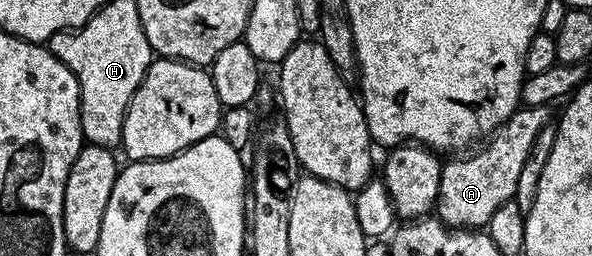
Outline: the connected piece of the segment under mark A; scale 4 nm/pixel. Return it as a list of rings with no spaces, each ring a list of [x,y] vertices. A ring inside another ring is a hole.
[[[549,105],[520,107],[501,127],[494,130],[485,144],[478,147],[483,149],[475,148],[465,155],[450,159],[455,161],[447,160],[440,175],[436,206],[438,220],[452,229],[481,230],[492,219],[496,207],[514,200],[516,183],[520,180],[520,171],[528,159],[528,151],[532,151],[532,143],[538,132],[545,125],[551,124],[550,112],[552,109]]]

